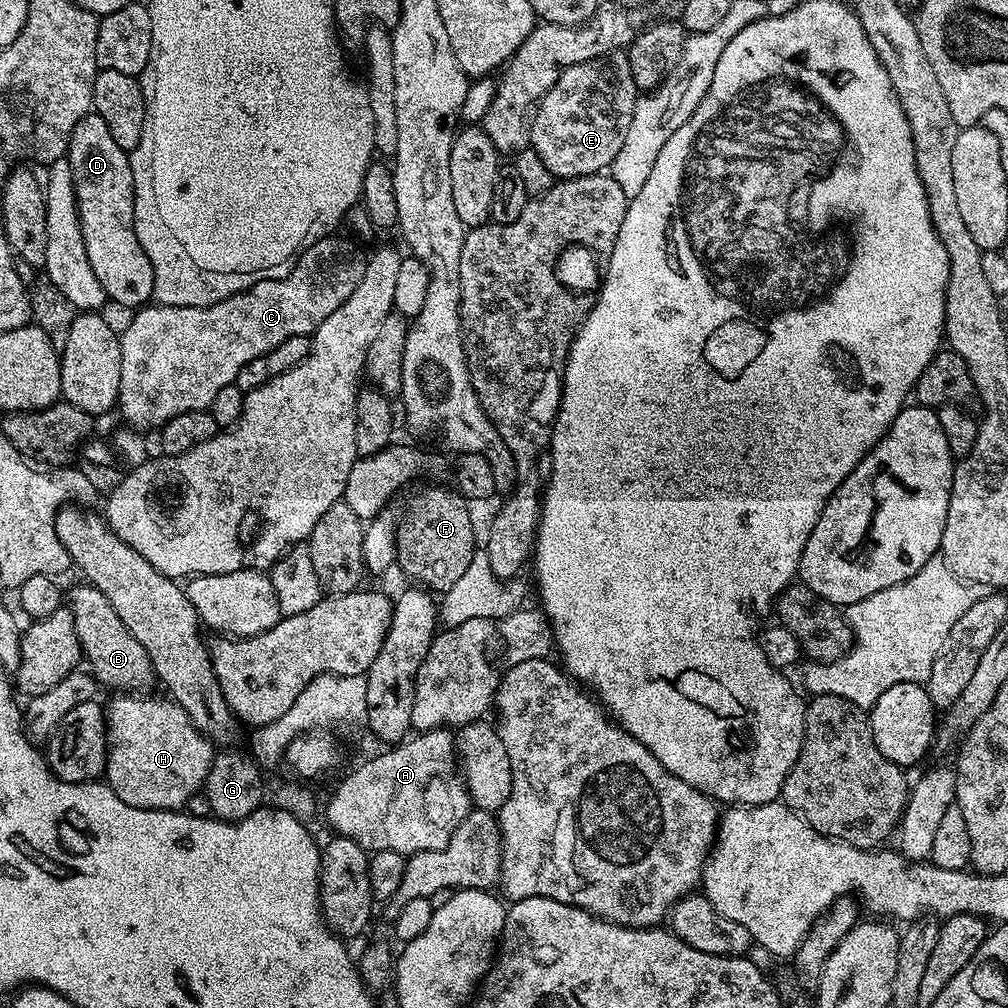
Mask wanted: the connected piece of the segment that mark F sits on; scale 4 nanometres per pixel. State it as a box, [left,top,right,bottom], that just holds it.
[396,488,477,594]

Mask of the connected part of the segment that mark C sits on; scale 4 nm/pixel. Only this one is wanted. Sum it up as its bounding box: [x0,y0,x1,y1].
[118,234,366,430]

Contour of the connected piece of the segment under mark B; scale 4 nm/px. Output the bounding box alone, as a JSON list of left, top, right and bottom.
[66,582,157,694]

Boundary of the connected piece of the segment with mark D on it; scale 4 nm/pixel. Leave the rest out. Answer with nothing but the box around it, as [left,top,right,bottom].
[66,110,154,309]

